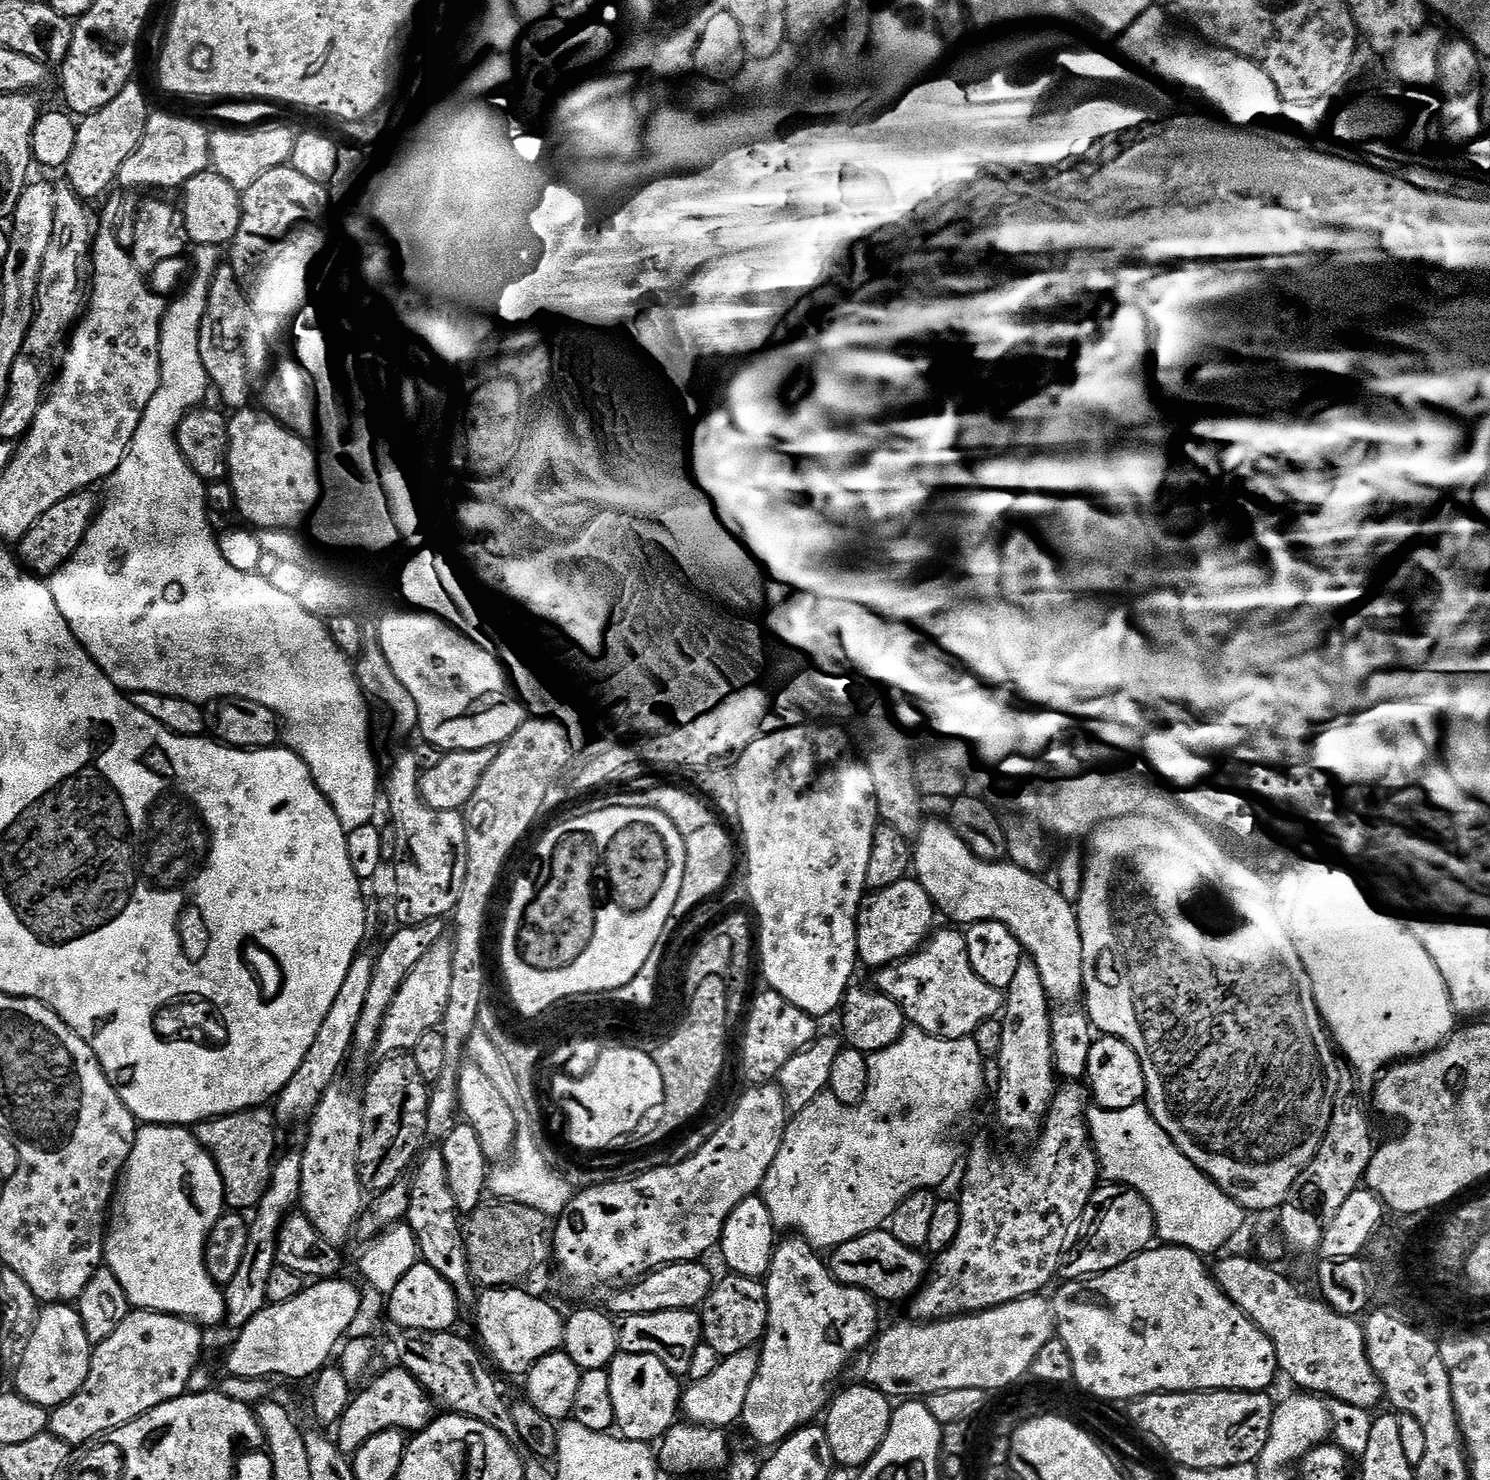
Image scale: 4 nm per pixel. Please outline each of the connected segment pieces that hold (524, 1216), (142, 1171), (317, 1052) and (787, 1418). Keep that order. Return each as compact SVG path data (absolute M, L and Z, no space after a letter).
M504 1202L491 1203L481 1203L473 1212L467 1213L463 1221L468 1272L481 1289L515 1288L523 1285L523 1280L535 1268L542 1267L547 1260L549 1263L550 1240L546 1235L546 1228L544 1232L540 1225L541 1217L537 1213L520 1206L509 1206Z
M149 1124L141 1127L136 1134L136 1141L130 1150L130 1156L124 1164L124 1170L116 1186L116 1191L110 1205L110 1215L106 1221L106 1235L104 1238L104 1264L114 1274L114 1278L122 1284L126 1298L133 1309L146 1312L161 1312L171 1316L180 1316L183 1320L191 1320L201 1326L216 1324L225 1319L224 1293L221 1285L215 1284L208 1274L205 1264L205 1245L208 1243L209 1232L222 1219L226 1212L224 1203L224 1183L216 1169L216 1163L203 1147L191 1136L189 1129L184 1126L161 1126Z
M357 954L352 960L350 970L346 974L346 982L342 982L342 990L338 990L338 998L334 998L334 1006L326 1010L326 1018L322 1018L322 1026L318 1026L318 1034L314 1034L314 1043L306 1050L306 1058L302 1058L302 1066L294 1070L294 1078L286 1082L280 1095L275 1097L274 1120L280 1124L300 1124L312 1116L320 1098L328 1087L333 1085L335 1076L351 1051L356 1037L356 1023L366 1002L366 993L370 991L370 978L374 978L375 959L371 955Z
M788 1238L785 1242L777 1243L776 1251L772 1253L772 1265L768 1271L766 1279L763 1281L762 1287L764 1290L764 1299L768 1302L768 1328L764 1332L762 1347L759 1349L760 1365L758 1366L758 1374L754 1374L754 1382L750 1382L750 1394L746 1394L746 1406L744 1407L744 1415L742 1417L742 1425L757 1440L760 1444L769 1444L775 1446L780 1444L783 1440L793 1436L800 1428L811 1425L812 1420L816 1415L819 1417L825 1411L826 1405L830 1400L830 1392L828 1396L828 1387L839 1378L844 1372L844 1367L859 1354L863 1353L875 1341L878 1335L878 1327L876 1328L876 1308L878 1308L877 1301L872 1297L867 1296L862 1290L857 1288L845 1288L843 1284L832 1279L829 1276L826 1264L823 1259L819 1260L817 1253L811 1248L809 1244L804 1243L798 1238Z

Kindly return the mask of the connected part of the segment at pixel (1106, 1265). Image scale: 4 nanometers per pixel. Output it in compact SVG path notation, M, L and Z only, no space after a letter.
M1132 1194L1124 1195L1128 1196L1114 1197L1097 1212L1092 1206L1085 1210L1078 1228L1080 1241L1076 1244L1076 1253L1072 1257L1069 1255L1060 1265L1058 1276L1061 1281L1079 1282L1090 1276L1100 1276L1132 1260L1139 1252L1148 1251L1154 1240L1156 1223L1143 1200Z

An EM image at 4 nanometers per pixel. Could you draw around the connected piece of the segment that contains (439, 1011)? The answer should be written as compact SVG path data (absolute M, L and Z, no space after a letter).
M437 946L434 948L431 948L428 953L425 954L425 956L422 958L422 962L418 962L418 966L414 966L414 970L410 970L410 978L406 978L406 982L402 982L402 990L398 990L398 994L394 998L394 1002L390 1002L390 1010L386 1014L384 1021L382 1022L380 1026L380 1034L376 1039L376 1044L375 1044L375 1051L378 1052L380 1051L381 1053L379 1054L381 1057L388 1058L391 1057L393 1054L400 1054L396 1052L404 1052L407 1053L411 1048L414 1047L414 1045L420 1041L425 1039L429 1035L428 1032L431 1030L436 1030L439 1029L440 1027L440 1022L441 1020L444 1019L444 1007L446 1006L446 998L448 997L449 994L449 988L450 988L450 974L449 970L451 968L451 957L450 957L450 952L447 947L444 946Z

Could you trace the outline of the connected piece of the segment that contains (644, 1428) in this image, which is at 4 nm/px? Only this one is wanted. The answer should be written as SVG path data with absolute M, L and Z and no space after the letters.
M620 1352L606 1371L610 1378L616 1428L623 1439L643 1444L656 1442L677 1423L682 1408L682 1384L662 1366L662 1362L658 1362L658 1358Z

